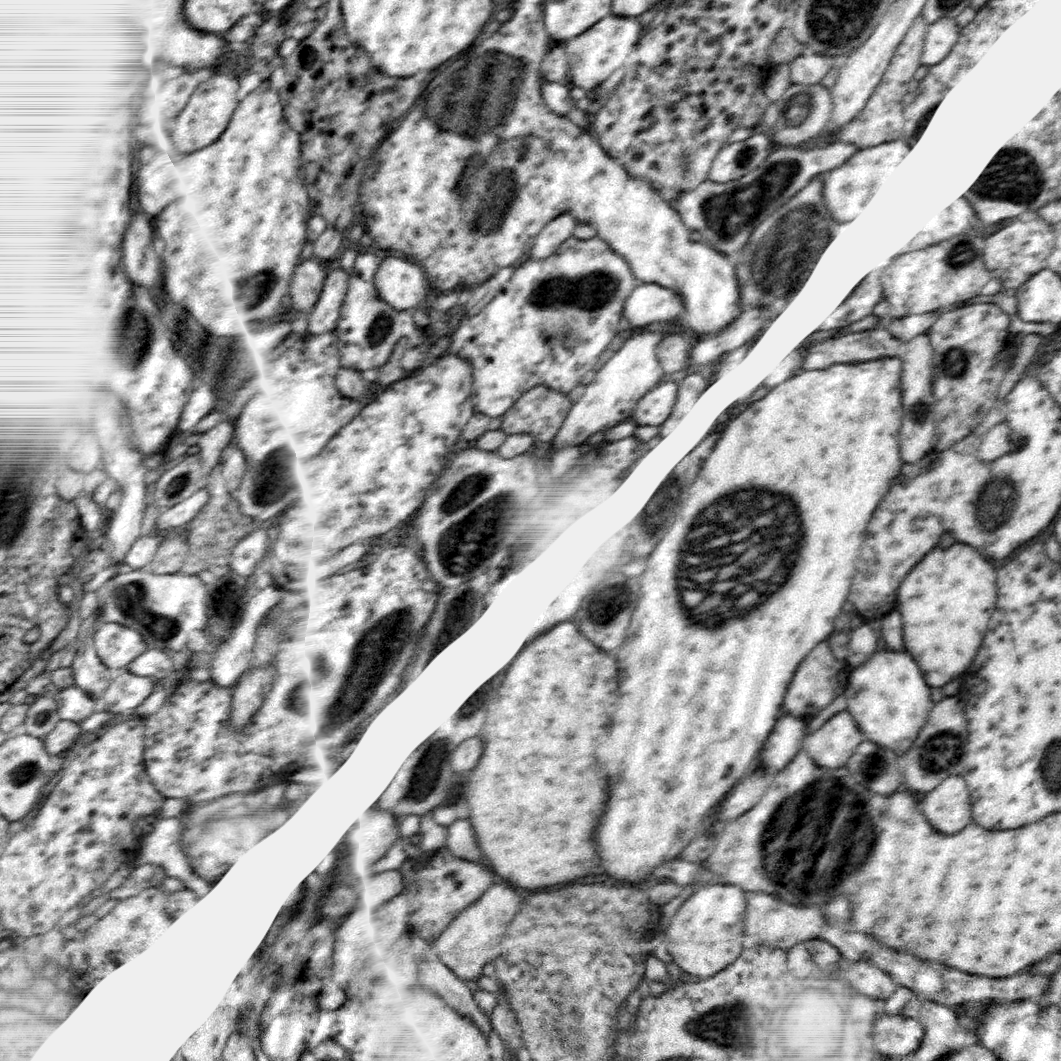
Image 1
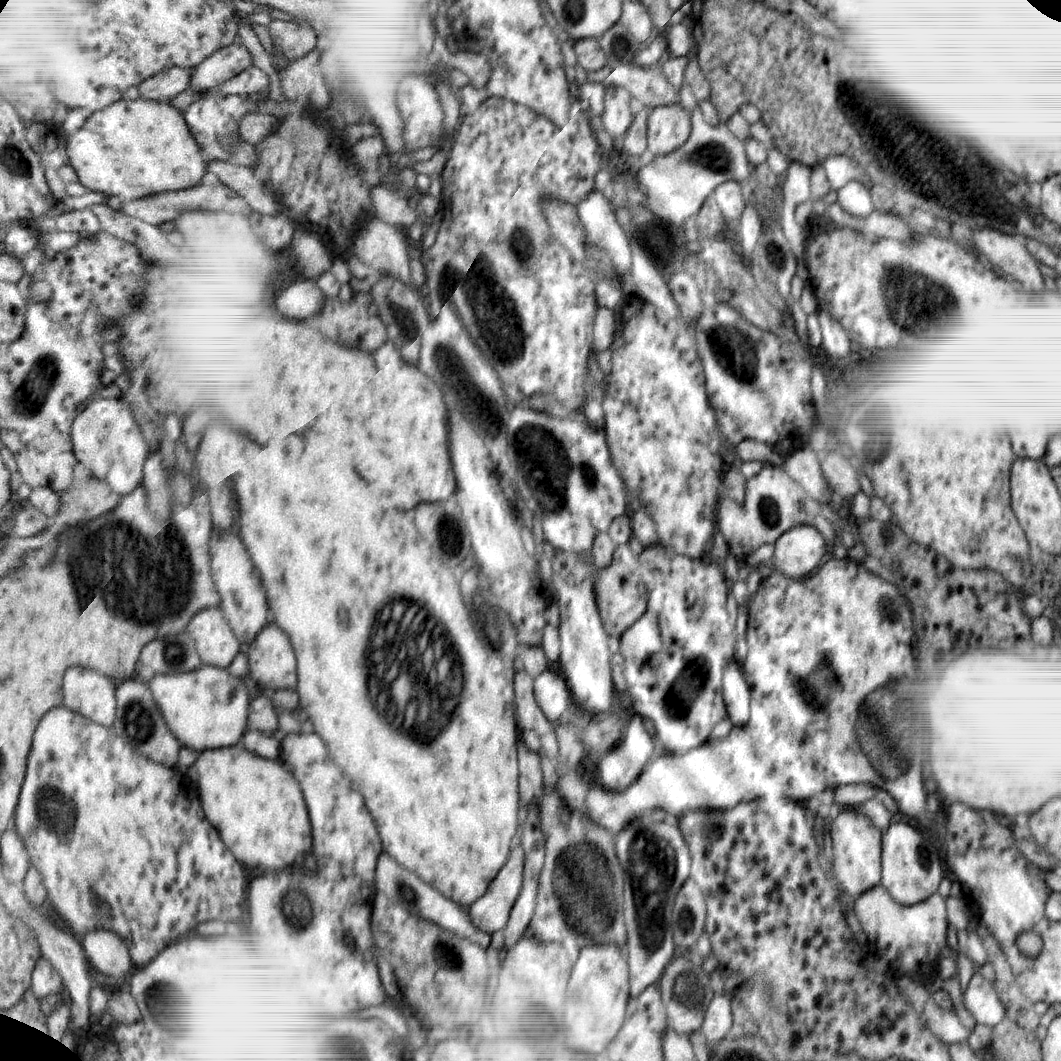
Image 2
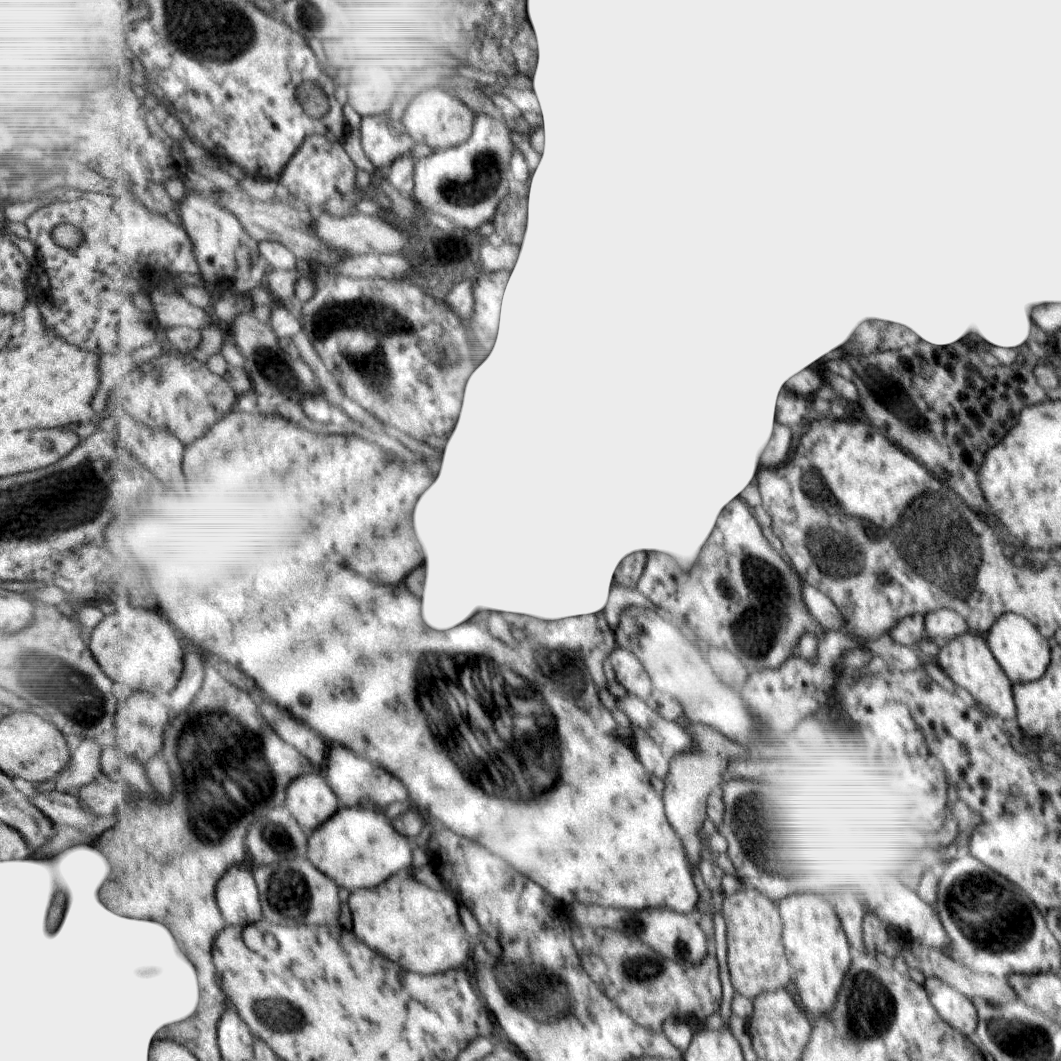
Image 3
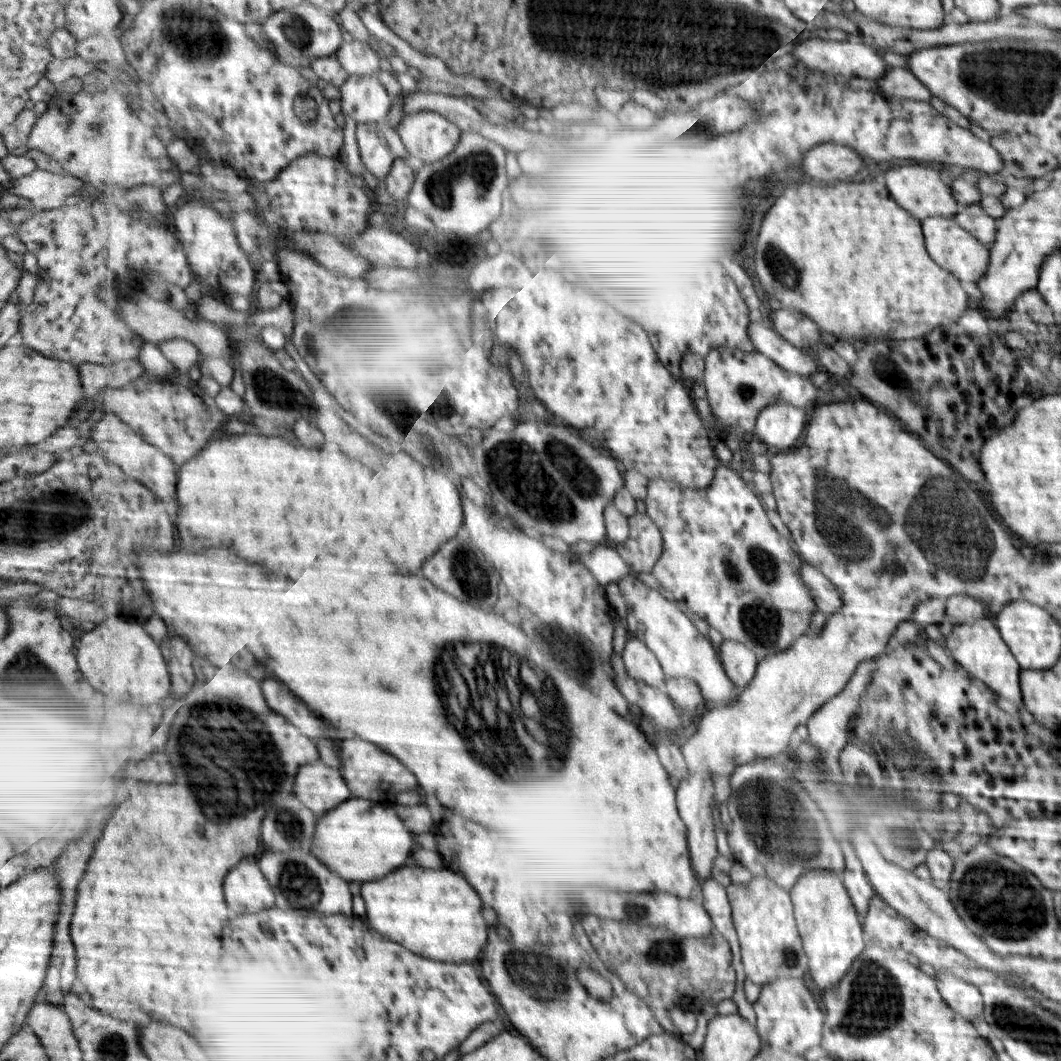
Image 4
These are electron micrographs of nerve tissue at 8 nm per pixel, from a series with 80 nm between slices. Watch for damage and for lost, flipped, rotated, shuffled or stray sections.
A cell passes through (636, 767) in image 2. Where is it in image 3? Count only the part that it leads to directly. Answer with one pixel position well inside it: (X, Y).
(727, 666)

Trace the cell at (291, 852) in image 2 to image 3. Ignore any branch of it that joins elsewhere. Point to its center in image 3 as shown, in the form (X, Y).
(420, 928)

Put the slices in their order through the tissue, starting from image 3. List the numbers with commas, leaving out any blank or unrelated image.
3, 4, 1, 2

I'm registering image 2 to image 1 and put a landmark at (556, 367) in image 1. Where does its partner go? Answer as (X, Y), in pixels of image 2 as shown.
(642, 634)

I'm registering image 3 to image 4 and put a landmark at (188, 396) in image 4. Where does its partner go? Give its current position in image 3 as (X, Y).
(199, 384)

